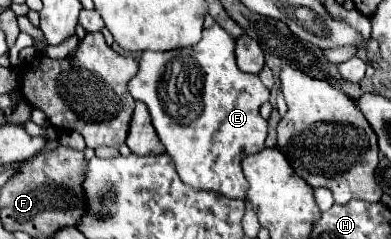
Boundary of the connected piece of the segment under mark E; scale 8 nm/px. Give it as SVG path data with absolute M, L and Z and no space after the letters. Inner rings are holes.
M213 25L211 29L203 29L203 37L197 45L193 47L183 47L183 49L173 49L173 51L145 51L141 61L139 61L139 71L137 75L129 81L129 93L133 95L133 99L137 101L143 101L151 113L151 119L153 119L153 127L161 139L161 143L165 145L165 153L173 159L175 163L175 169L177 169L177 175L181 177L181 181L197 191L215 191L215 193L221 193L229 199L245 199L247 195L247 179L243 177L243 171L241 171L241 159L245 155L251 155L251 153L257 153L261 151L265 145L265 137L267 137L267 121L259 115L259 107L263 103L269 101L269 89L261 83L261 79L257 75L247 75L243 73L237 63L235 63L235 41L233 37L229 37L219 25Z

